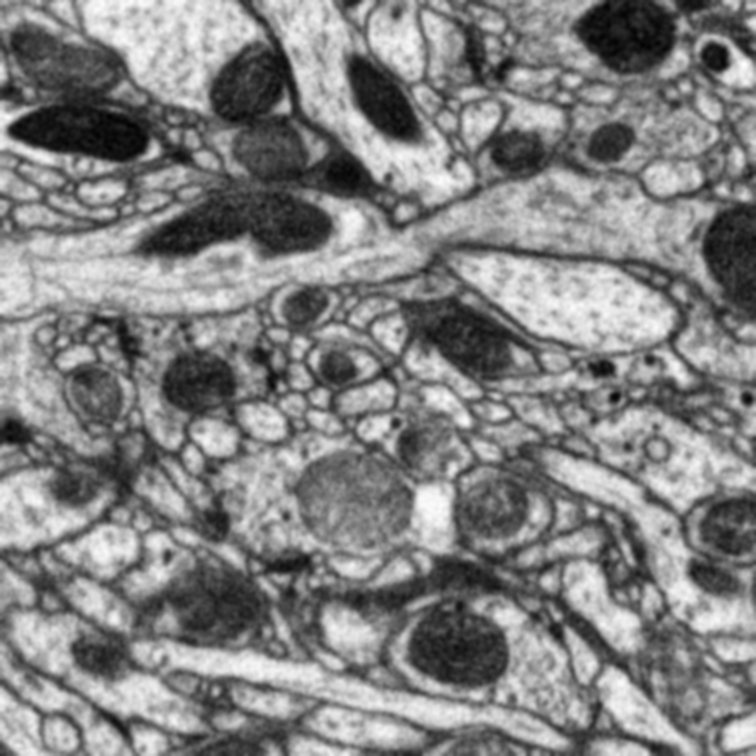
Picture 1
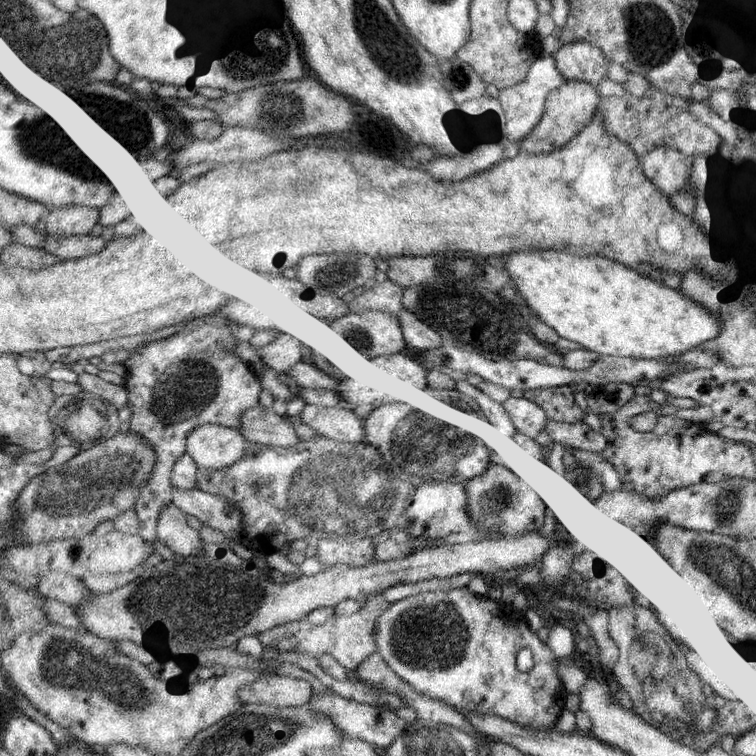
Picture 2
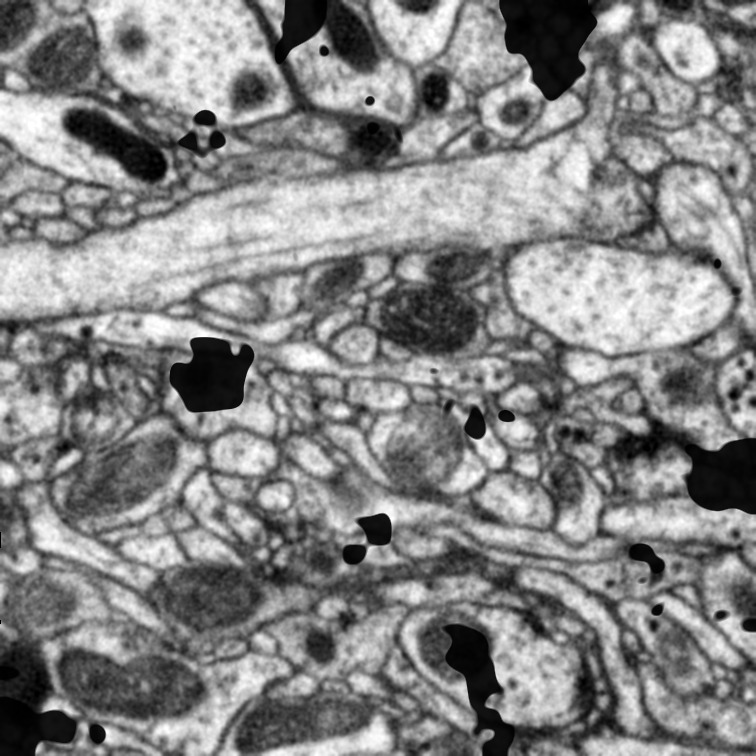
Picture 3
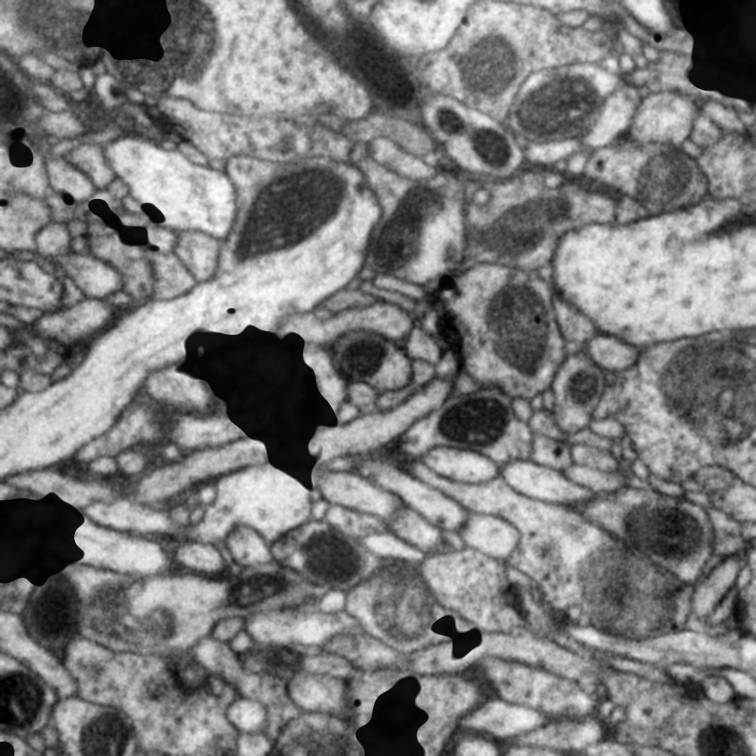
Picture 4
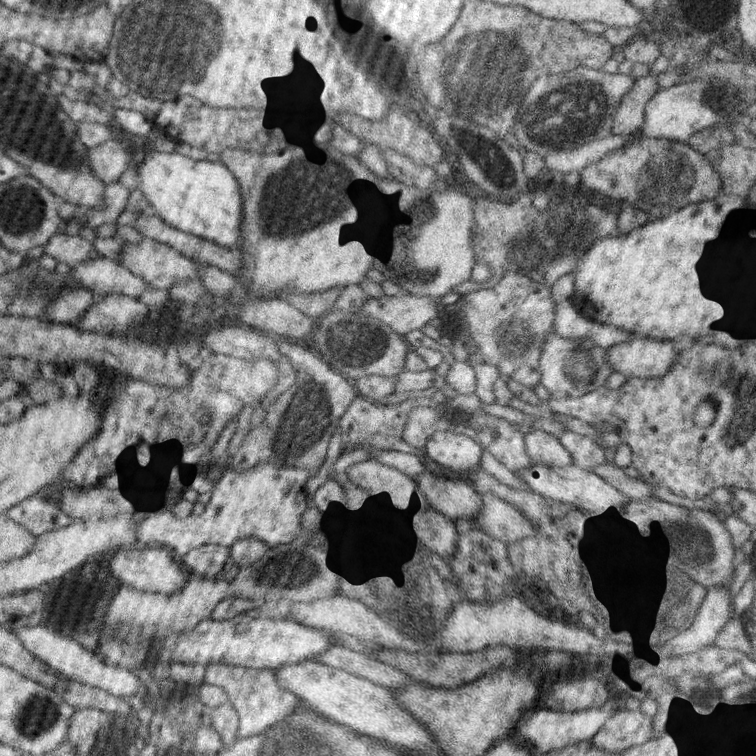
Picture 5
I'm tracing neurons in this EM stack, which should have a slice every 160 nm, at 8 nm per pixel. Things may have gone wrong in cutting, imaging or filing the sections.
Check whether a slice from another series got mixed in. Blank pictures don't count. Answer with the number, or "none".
none

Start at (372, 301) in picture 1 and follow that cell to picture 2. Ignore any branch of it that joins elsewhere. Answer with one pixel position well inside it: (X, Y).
(385, 298)

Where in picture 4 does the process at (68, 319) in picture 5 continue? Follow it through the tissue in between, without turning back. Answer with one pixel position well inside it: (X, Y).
(20, 283)

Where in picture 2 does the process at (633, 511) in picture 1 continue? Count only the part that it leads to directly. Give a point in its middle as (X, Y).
(727, 583)

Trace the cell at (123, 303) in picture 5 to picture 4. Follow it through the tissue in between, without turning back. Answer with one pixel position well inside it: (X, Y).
(90, 316)

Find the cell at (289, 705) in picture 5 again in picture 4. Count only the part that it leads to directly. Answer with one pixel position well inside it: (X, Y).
(216, 656)

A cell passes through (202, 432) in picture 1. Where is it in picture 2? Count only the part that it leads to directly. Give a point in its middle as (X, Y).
(216, 448)

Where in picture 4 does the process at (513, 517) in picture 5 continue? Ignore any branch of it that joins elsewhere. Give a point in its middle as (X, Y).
(494, 537)

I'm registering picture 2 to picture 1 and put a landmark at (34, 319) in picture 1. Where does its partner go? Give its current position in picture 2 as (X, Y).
(22, 356)

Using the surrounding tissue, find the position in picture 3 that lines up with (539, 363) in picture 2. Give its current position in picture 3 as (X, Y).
(516, 365)

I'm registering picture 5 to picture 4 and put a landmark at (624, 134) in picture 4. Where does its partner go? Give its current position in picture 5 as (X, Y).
(624, 138)

